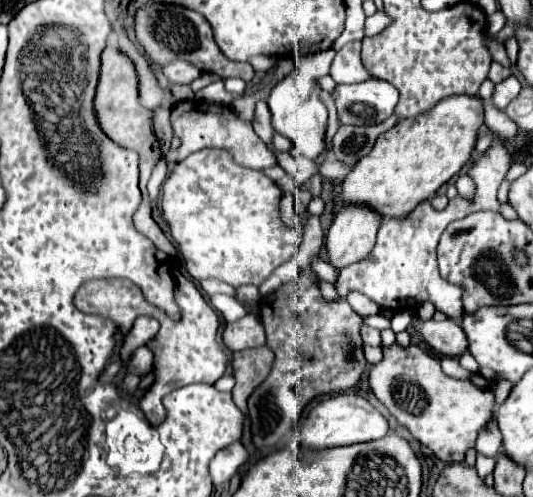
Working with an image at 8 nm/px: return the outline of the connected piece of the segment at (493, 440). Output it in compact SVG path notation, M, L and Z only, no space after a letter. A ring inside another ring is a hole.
M496 418L490 420L490 424L486 424L486 428L478 434L476 438L476 452L484 454L484 456L496 456L498 450L500 450L500 444L502 444L502 436L500 436L500 430L498 430L498 424L496 424Z

